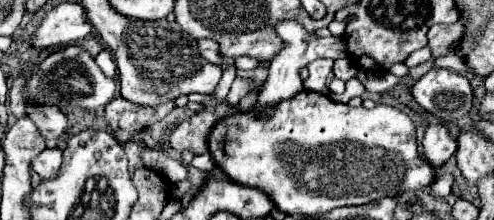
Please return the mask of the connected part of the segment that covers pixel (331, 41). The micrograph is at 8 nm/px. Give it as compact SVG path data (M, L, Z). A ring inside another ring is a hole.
M292 18L290 20L280 20L276 24L276 34L282 38L284 46L280 52L276 52L272 56L272 62L270 62L270 74L260 90L260 96L258 96L258 102L252 106L254 110L266 110L270 106L276 106L278 102L286 100L286 98L292 98L294 94L298 94L302 90L302 82L300 82L300 76L298 76L298 70L304 68L308 62L316 60L316 58L346 58L346 42L342 36L328 36L328 38L318 38L314 34L310 34L300 22L294 22Z

